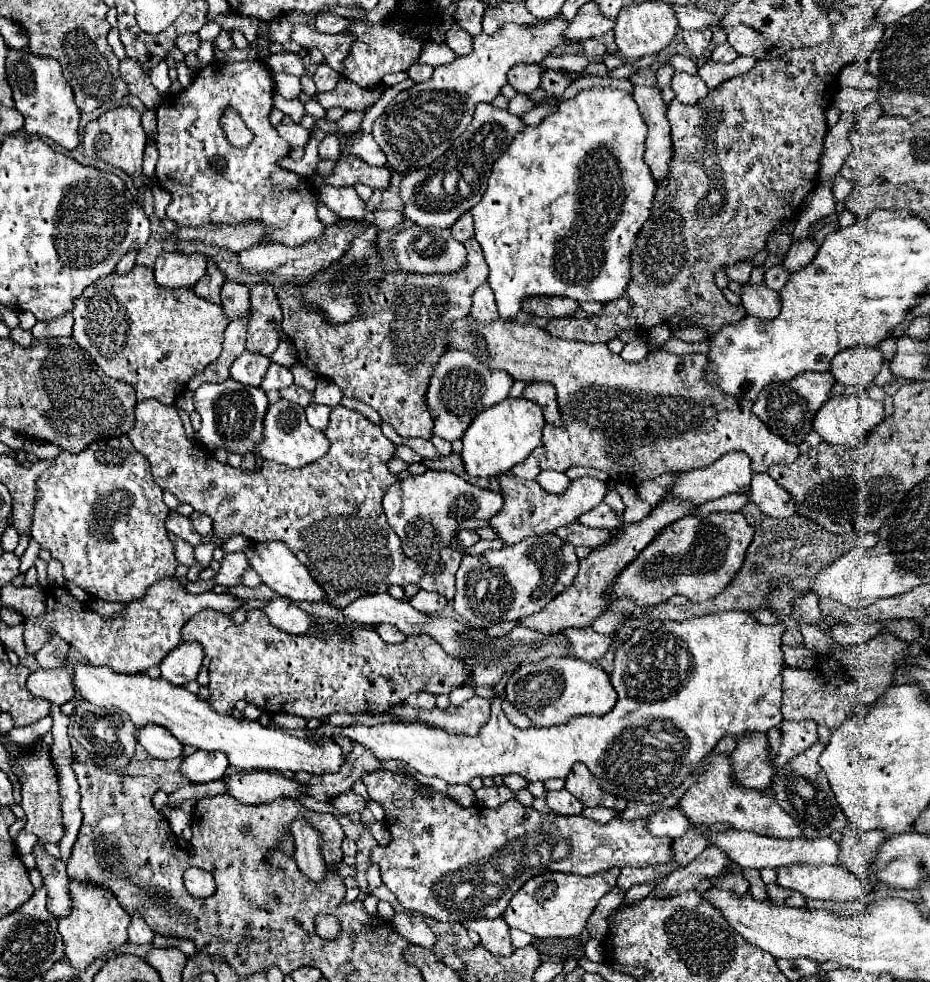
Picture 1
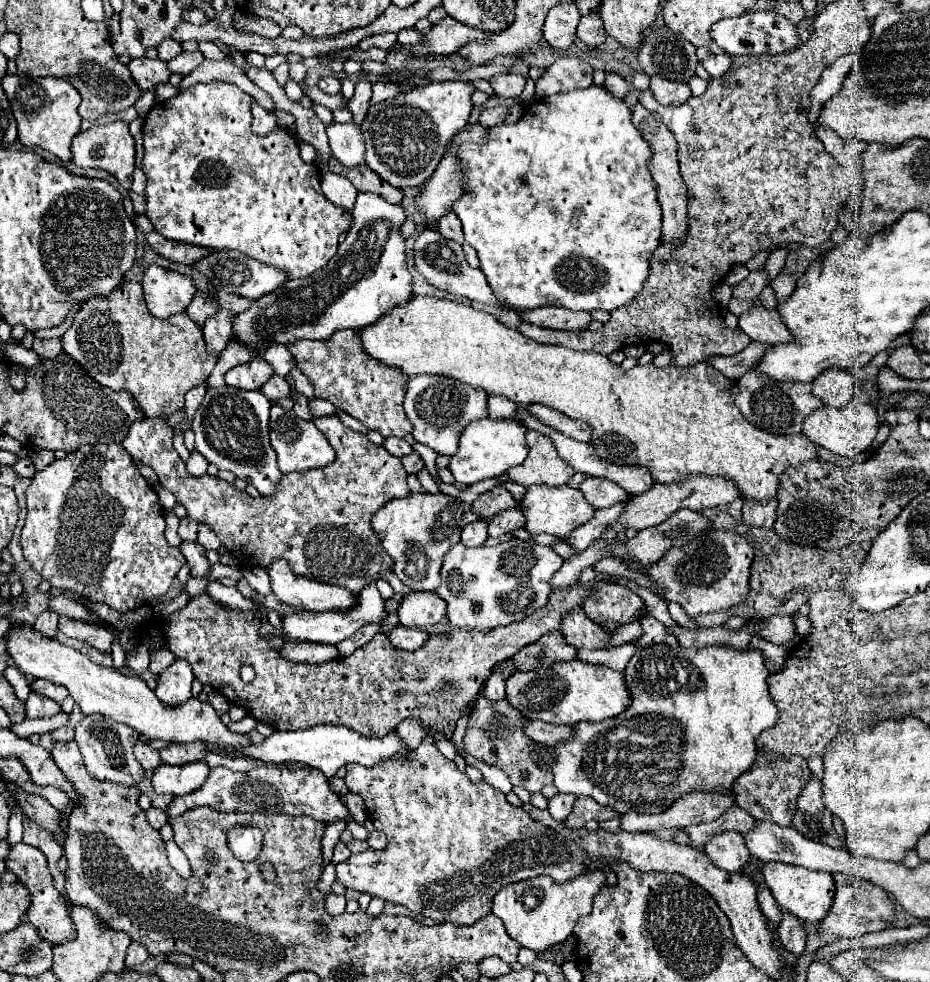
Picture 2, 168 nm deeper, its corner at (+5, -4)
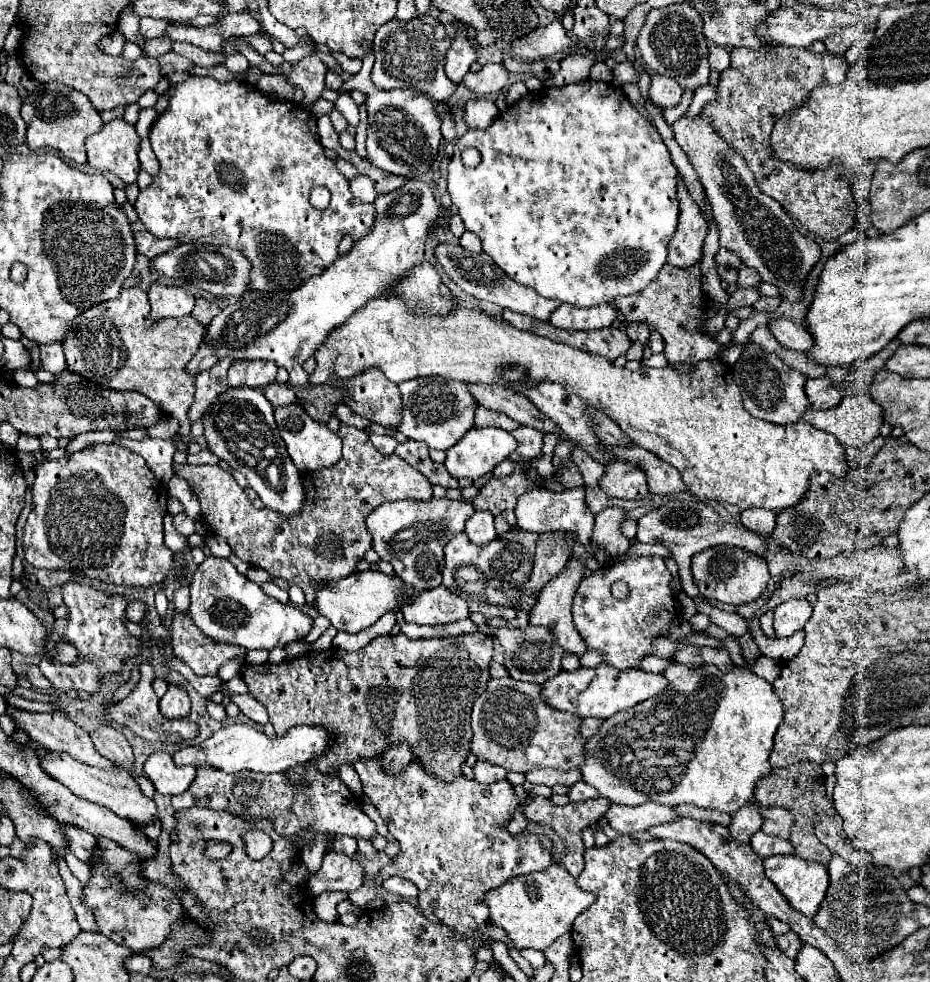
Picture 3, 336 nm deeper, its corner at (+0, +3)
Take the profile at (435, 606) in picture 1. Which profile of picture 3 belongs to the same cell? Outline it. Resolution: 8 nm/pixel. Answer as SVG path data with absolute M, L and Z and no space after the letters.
M443 585L417 593L409 605L401 607L401 613L407 623L419 625L445 625L469 617L467 601Z

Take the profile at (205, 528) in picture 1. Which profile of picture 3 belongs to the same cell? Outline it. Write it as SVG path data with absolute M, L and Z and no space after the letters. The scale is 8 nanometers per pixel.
M179 513L179 515L175 515L175 517L173 517L173 527L175 527L181 535L185 535L185 537L189 537L189 535L195 531L193 519L191 519L191 517L187 517L185 513Z

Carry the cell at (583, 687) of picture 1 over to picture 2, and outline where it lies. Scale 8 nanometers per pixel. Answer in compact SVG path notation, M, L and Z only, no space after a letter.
M572 660L556 662L548 668L514 672L506 680L506 700L524 718L538 718L548 724L574 726L578 722L600 722L624 712L628 708L628 690L624 688L622 672L610 670L602 664Z

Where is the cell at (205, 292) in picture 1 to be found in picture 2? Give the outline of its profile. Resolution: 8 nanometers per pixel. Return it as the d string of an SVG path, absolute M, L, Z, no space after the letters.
M198 290L198 292L194 294L190 306L186 308L186 314L188 314L192 320L196 320L198 324L204 324L206 318L208 318L212 312L216 312L216 308L218 308L216 298L214 298L214 296L208 296L208 294L204 294L204 292Z

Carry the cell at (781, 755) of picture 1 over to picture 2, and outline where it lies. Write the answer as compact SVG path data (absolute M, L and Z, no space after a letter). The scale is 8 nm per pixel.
M756 750L756 762L750 766L748 772L740 774L734 782L734 802L744 808L756 820L768 820L780 826L790 826L792 816L796 812L796 796L800 788L804 788L810 770L802 756L786 756L780 760L770 758L764 750Z

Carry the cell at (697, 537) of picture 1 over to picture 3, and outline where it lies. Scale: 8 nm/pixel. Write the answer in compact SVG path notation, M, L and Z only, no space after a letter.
M719 545L693 555L691 569L701 595L709 601L721 601L727 605L745 605L755 601L765 593L769 583L769 569L761 557L753 557L753 553L745 553L743 549L733 549L729 545Z

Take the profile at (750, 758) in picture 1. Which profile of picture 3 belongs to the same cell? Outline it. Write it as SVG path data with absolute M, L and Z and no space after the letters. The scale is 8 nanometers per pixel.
M647 801L647 803L637 805L637 807L625 807L625 805L611 803L607 813L605 813L605 819L609 821L609 825L625 835L645 831L651 825L669 823L675 817L677 817L677 813L671 807L659 805L653 801Z

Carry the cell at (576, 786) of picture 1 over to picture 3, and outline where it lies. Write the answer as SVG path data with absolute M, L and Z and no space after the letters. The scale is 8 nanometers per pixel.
M535 797L531 799L527 805L525 805L525 817L527 821L531 823L537 823L537 825L545 825L545 827L551 827L565 843L565 855L561 855L561 865L573 875L577 877L581 871L583 871L583 851L585 851L585 845L583 845L583 839L581 839L581 831L593 823L597 823L603 815L605 815L605 809L611 805L609 799L605 797L599 797L599 799L593 799L593 801L583 801L583 803L569 803L565 807L557 807L553 805L551 801L547 801L545 797Z

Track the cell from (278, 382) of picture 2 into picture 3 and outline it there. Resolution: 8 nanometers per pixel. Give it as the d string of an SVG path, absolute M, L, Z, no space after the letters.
M271 383L265 387L265 397L269 399L269 403L277 409L277 407L285 407L285 405L293 405L297 403L295 393L287 387L287 385L279 385L279 383Z

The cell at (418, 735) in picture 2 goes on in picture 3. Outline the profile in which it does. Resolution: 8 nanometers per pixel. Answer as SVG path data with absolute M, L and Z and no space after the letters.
M395 745L391 751L383 753L381 765L383 771L389 775L399 775L405 771L405 767L411 763L413 753L409 753L409 749L405 749L405 745Z

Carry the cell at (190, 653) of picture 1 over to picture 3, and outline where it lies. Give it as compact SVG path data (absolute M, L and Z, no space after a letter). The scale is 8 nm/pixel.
M169 685L165 697L159 701L161 715L167 719L183 719L189 715L189 695L177 685Z

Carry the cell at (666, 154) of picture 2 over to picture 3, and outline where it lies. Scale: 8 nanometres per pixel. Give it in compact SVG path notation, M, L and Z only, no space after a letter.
M679 177L679 199L681 199L681 221L677 227L677 237L669 243L667 263L689 269L697 265L703 257L703 241L707 237L707 221L701 217L697 203L685 189L685 183Z

